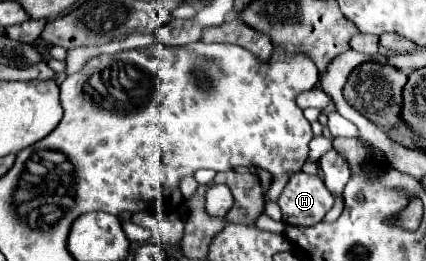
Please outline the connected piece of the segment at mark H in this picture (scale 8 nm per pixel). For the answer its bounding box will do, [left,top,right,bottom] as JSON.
[278,173,334,225]

